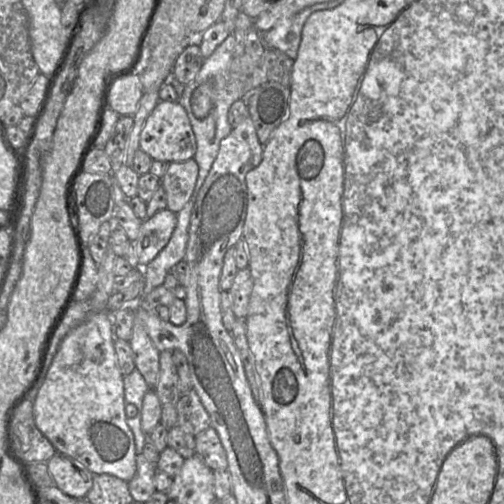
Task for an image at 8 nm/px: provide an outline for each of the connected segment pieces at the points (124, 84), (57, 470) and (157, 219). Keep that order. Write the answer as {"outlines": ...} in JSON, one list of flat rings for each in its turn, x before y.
{"outlines":[[[121,74,110,82,105,105,120,115,133,116,139,109,143,95,139,75]],[[56,452,46,464,56,487,72,498,85,498,94,474,84,465,61,452]],[[163,209,142,221,138,237,132,241,139,266,151,262,167,245,177,223,176,213]]]}

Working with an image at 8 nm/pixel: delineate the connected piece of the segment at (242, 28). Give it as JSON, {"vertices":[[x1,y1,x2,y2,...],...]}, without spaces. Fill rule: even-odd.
{"vertices":[[242,11,238,13,236,29,231,34,236,39,231,62,224,70,192,91,191,107,199,118,212,112,216,99,224,99,231,104,266,82,277,82,289,88,294,59,273,47,264,49,259,32,254,28,246,28,251,24,252,20,247,14]]}

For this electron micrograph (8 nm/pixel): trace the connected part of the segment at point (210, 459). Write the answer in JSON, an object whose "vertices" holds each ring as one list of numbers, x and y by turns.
{"vertices":[[209,427,196,435,195,454,212,471,227,470,227,456,217,435,217,432]]}

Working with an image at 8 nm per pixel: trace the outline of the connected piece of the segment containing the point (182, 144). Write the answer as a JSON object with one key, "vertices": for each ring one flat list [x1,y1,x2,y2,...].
{"vertices":[[160,100,145,120,139,145,153,160,170,163,192,159,197,144,185,108,179,102]]}

